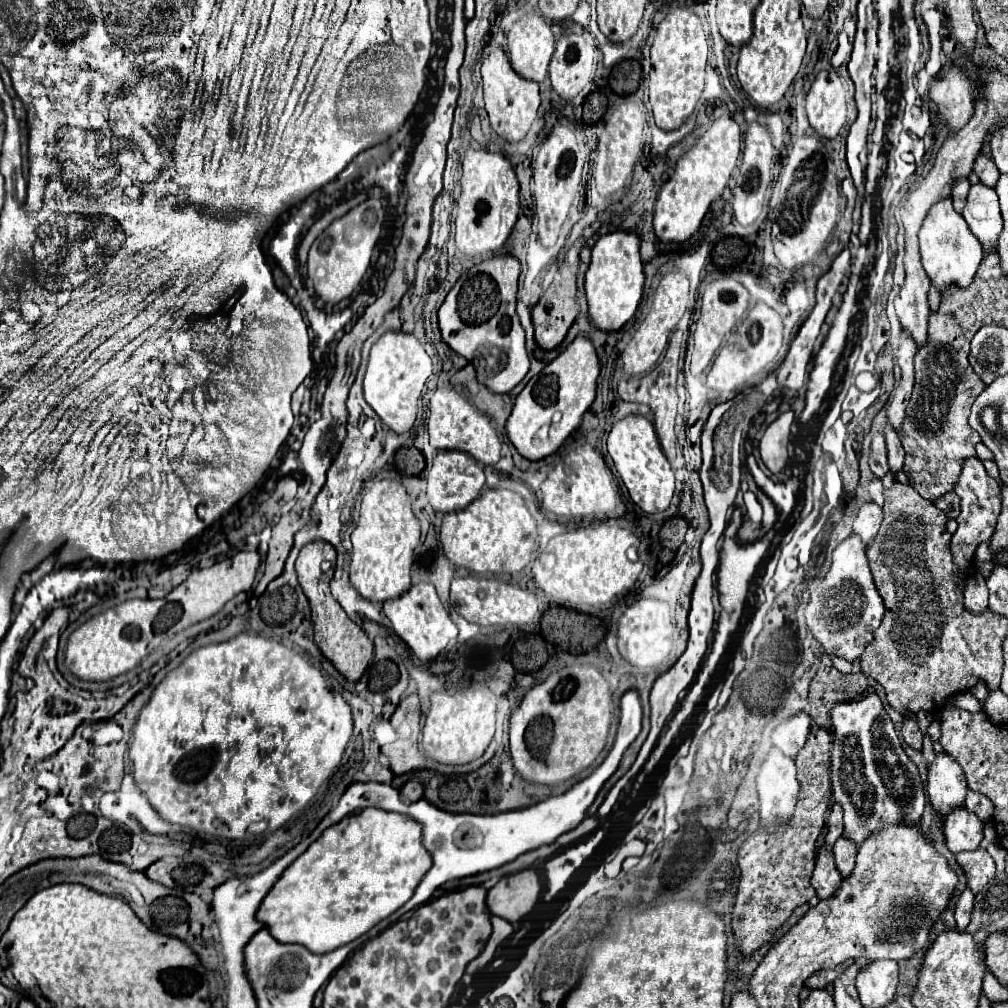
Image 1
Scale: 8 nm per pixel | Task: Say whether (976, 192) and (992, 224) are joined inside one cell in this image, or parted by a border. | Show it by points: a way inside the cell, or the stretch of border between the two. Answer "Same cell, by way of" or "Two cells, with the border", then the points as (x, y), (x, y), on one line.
Same cell, by way of (995, 218)

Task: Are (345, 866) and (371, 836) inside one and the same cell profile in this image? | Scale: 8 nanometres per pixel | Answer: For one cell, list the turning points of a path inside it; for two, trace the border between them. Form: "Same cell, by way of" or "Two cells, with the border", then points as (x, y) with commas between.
Same cell, by way of (359, 850)

